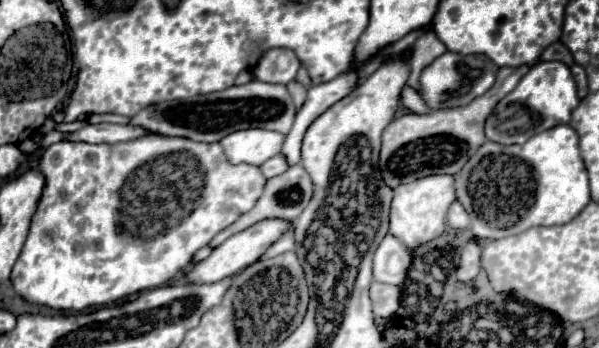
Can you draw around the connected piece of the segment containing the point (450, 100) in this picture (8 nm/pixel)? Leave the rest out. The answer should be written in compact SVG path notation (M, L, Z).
M445 52L443 56L435 58L433 64L429 64L421 74L421 98L427 102L431 110L439 108L451 108L451 106L463 106L469 104L473 98L485 94L497 74L497 66L487 60L487 56L461 56L455 52Z

